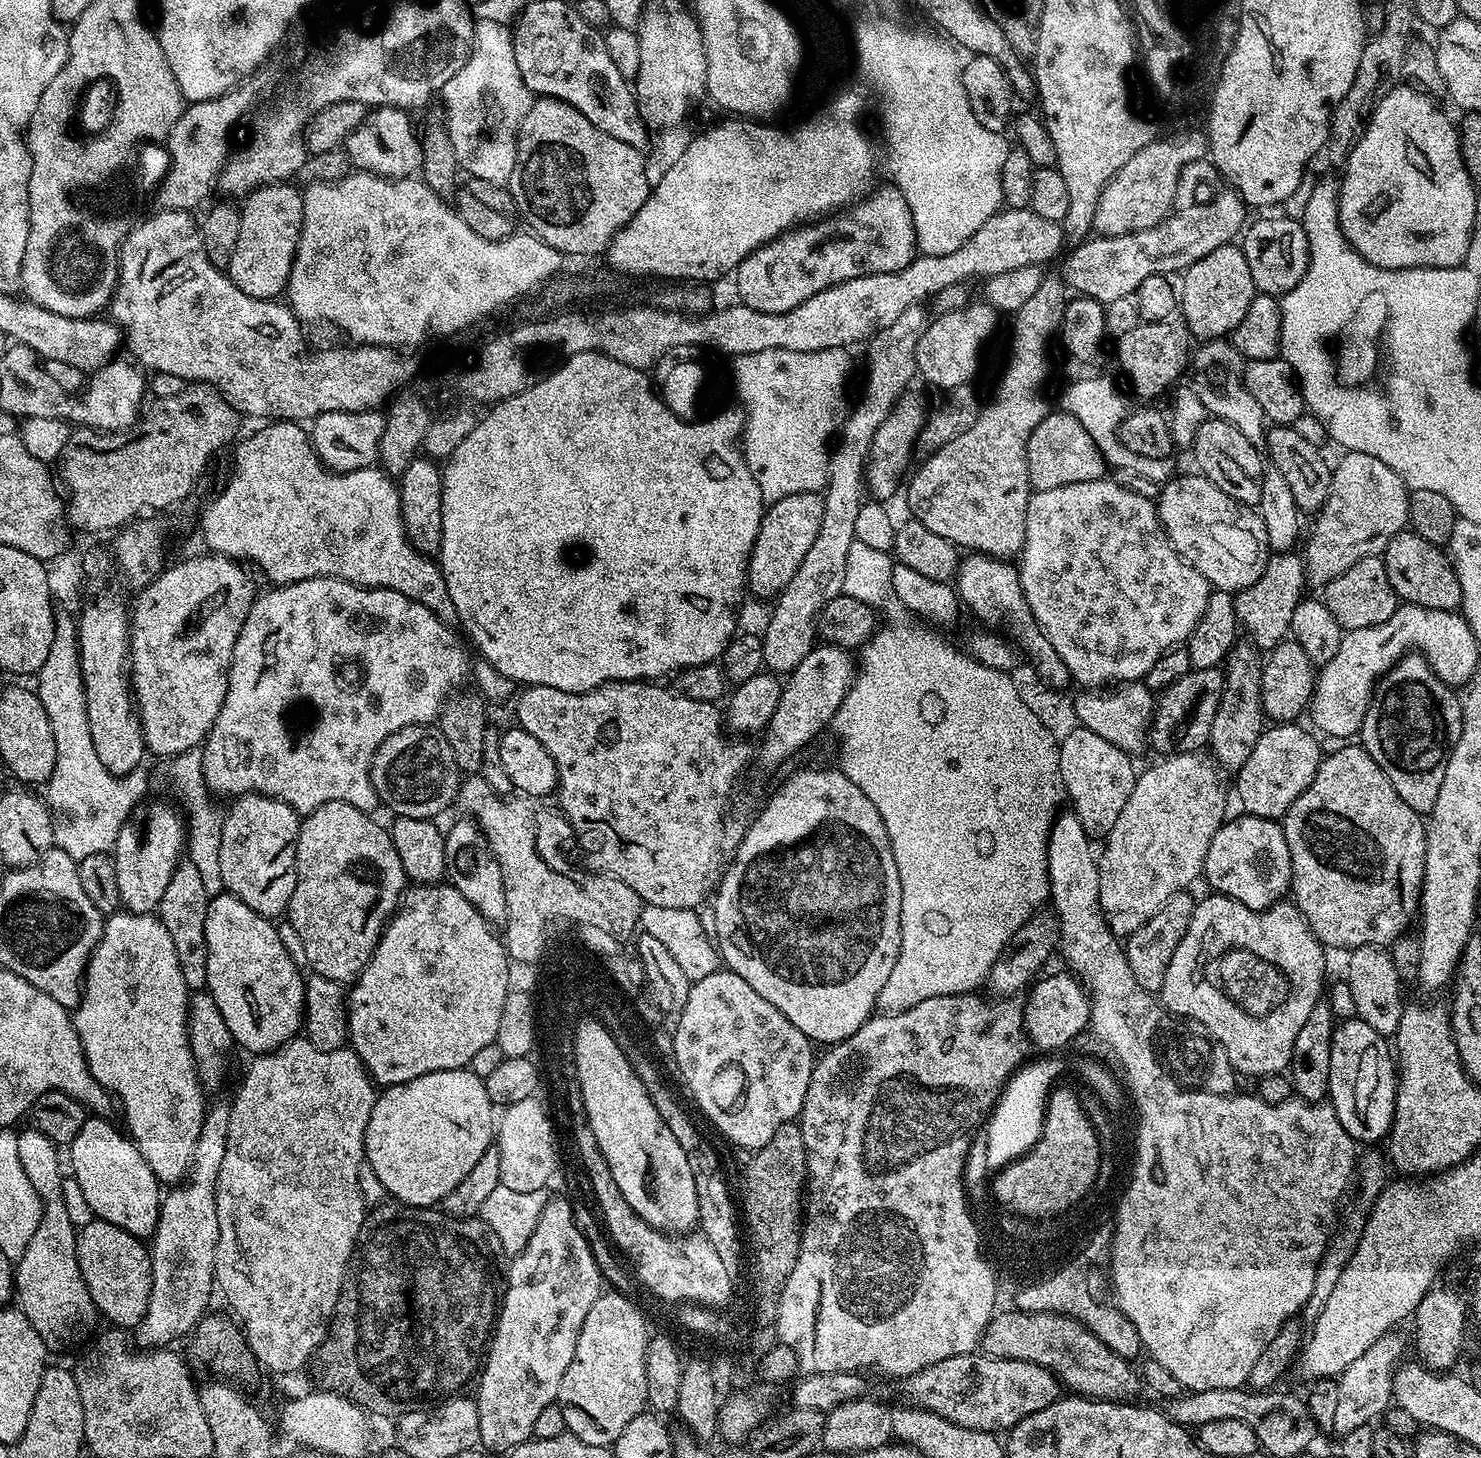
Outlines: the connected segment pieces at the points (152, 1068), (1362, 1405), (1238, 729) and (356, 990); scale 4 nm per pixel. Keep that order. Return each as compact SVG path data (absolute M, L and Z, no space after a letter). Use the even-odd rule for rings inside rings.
M117 910L105 919L104 932L100 935L100 941L96 943L96 949L88 959L88 968L84 971L84 983L80 993L80 1002L74 1009L72 1025L76 1028L78 1038L82 1042L84 1057L88 1063L90 1074L102 1087L118 1101L118 1108L124 1111L124 1124L127 1135L134 1141L136 1149L146 1158L150 1170L154 1170L156 1179L164 1186L175 1186L188 1175L188 1168L194 1158L194 1144L198 1142L198 1136L204 1125L206 1115L206 1103L204 1104L205 1085L200 1082L200 1073L196 1071L196 1059L192 1053L192 1037L190 1035L190 989L186 986L186 978L182 978L182 966L178 966L178 954L174 954L174 941L166 926L162 926L159 915L146 912L130 912Z
M1389 1334L1378 1338L1362 1358L1350 1362L1350 1366L1344 1371L1338 1380L1338 1414L1334 1414L1334 1422L1331 1431L1337 1437L1350 1434L1358 1426L1375 1421L1375 1416L1383 1410L1393 1399L1392 1381L1394 1369L1401 1363L1404 1352L1404 1344L1396 1337Z
M1237 642L1229 649L1226 663L1222 668L1224 693L1216 707L1214 722L1208 731L1207 747L1210 749L1213 761L1221 769L1229 768L1229 773L1232 774L1239 772L1246 758L1250 758L1250 753L1254 750L1254 746L1258 746L1258 738L1266 727L1266 717L1260 697L1261 667L1262 656L1256 645L1251 642Z
M437 882L409 887L401 899L399 908L392 913L391 920L384 927L374 954L368 959L368 965L360 971L346 996L350 1047L358 1054L358 1058L363 1062L364 1068L373 1081L380 1086L405 1084L411 1080L416 1081L418 1078L422 1078L422 1074L434 1074L455 1068L467 1069L470 1058L474 1058L474 1054L478 1054L478 1050L496 1042L498 1021L502 1019L502 1006L506 1006L506 998L510 991L508 964L510 965L508 949L505 948L497 929L489 924L486 918L482 918L482 914L478 914L478 910L474 910L474 906L470 902L466 902L466 898L462 898L462 894L458 894L458 890L451 884Z

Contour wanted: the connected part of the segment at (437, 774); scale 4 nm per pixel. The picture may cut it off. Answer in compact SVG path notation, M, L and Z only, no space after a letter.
M410 724L385 738L372 755L368 773L376 799L396 816L430 820L457 799L462 773L456 765L450 742L432 724Z

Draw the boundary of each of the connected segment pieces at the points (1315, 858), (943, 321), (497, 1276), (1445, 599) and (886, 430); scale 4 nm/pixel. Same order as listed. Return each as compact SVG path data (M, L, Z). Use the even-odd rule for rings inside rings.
M1362 746L1338 750L1332 755L1325 755L1320 762L1320 769L1314 774L1310 786L1290 806L1290 810L1282 817L1282 827L1286 834L1286 846L1290 846L1290 862L1292 863L1291 899L1297 910L1304 915L1304 920L1310 926L1321 945L1332 948L1344 948L1351 950L1360 948L1363 944L1375 944L1377 946L1391 946L1400 936L1413 927L1420 910L1420 892L1424 888L1424 834L1425 821L1421 813L1410 810L1402 798L1398 798L1398 790L1386 778L1384 771L1370 758L1370 754Z
M969 302L957 312L942 314L929 323L916 351L916 370L936 388L951 390L969 383L980 364L980 351L996 328L998 312L985 302Z
M381 1202L371 1209L364 1225L360 1227L356 1248L348 1263L348 1271L344 1273L340 1297L328 1324L328 1337L320 1343L320 1348L312 1355L310 1361L310 1369L312 1368L312 1376L316 1379L317 1389L336 1392L373 1417L376 1415L399 1418L406 1412L417 1412L445 1400L459 1397L463 1393L460 1391L471 1380L473 1383L477 1379L486 1359L486 1349L489 1347L498 1315L498 1293L502 1288L502 1268L496 1265L496 1255L501 1255L502 1252L500 1243L494 1230L490 1230L490 1226L484 1219L449 1216L443 1210L437 1211L436 1216L436 1211L435 1207L413 1208L410 1204L399 1202Z
M1405 530L1390 538L1382 559L1386 578L1390 578L1390 586L1403 603L1446 611L1461 607L1462 586L1458 586L1452 561L1441 545L1426 542L1417 532Z
M901 395L889 410L884 421L874 430L874 436L867 448L863 483L866 485L867 495L873 501L888 502L888 499L895 494L896 487L899 484L901 487L902 477L909 471L908 459L912 456L912 448L917 447L917 440L924 426L926 407L924 408L923 402L918 397L908 395Z

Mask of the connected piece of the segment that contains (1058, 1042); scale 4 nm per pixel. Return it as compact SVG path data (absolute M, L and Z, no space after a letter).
M1061 970L1053 976L1044 974L1027 989L1024 1005L1024 1030L1033 1049L1045 1048L1048 1054L1055 1048L1064 1048L1073 1043L1089 1027L1090 996L1075 976Z

